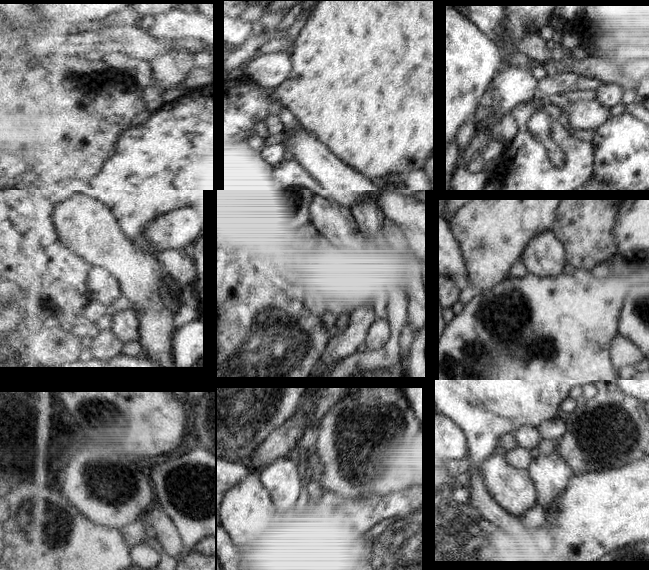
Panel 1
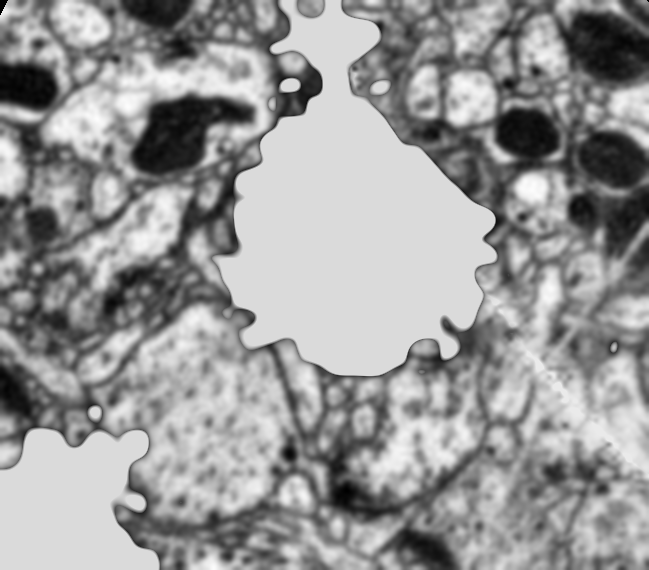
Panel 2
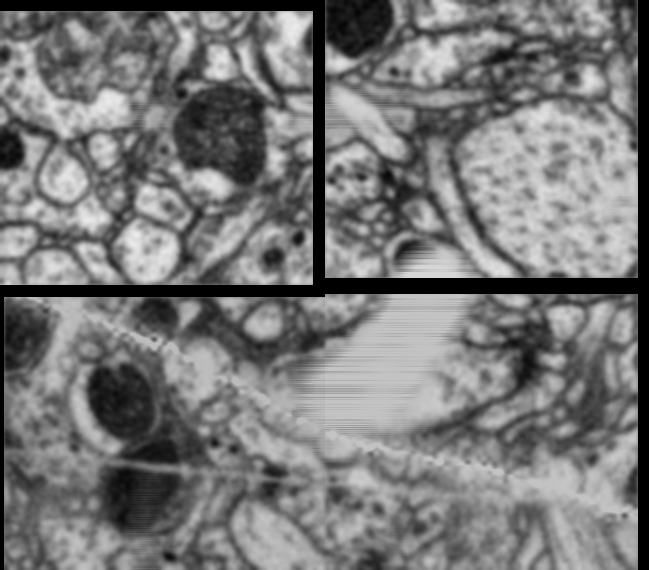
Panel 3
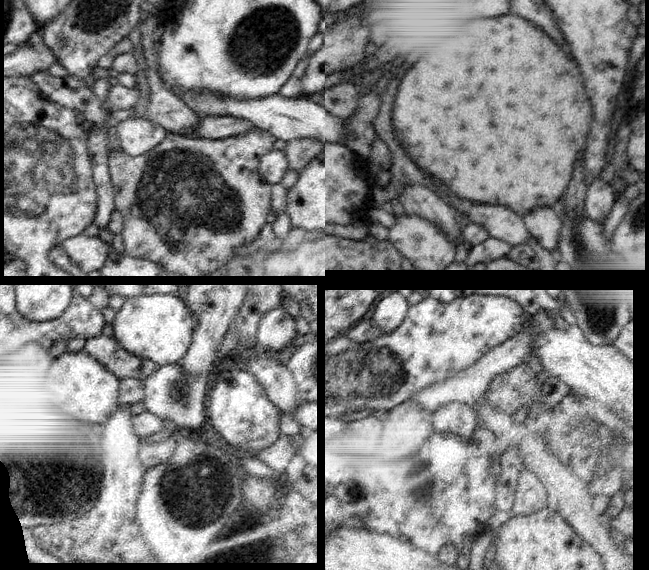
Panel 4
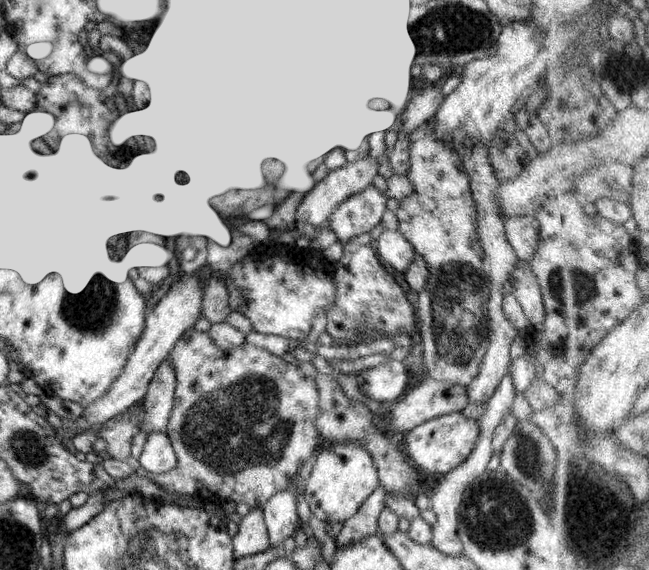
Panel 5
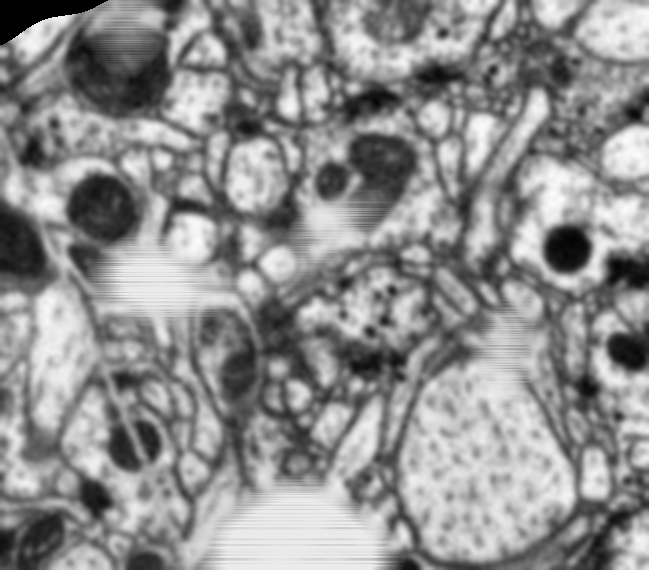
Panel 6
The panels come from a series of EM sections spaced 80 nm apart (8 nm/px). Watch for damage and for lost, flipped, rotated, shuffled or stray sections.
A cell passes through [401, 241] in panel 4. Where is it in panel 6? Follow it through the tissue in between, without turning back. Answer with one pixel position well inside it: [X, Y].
[336, 416]

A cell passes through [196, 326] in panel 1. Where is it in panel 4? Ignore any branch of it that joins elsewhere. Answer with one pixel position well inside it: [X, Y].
[275, 330]

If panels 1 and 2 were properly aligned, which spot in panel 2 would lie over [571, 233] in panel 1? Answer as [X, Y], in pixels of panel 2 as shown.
[77, 198]

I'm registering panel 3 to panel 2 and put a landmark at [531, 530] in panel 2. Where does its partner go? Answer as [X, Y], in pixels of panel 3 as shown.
[451, 544]

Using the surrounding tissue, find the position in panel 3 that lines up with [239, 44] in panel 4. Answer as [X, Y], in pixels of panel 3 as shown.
[339, 10]

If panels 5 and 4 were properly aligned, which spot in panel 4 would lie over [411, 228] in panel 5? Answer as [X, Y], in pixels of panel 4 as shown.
[413, 318]

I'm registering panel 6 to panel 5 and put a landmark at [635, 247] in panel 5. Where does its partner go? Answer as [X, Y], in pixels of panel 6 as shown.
[91, 514]

